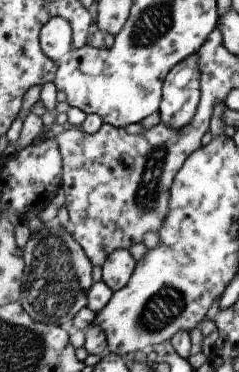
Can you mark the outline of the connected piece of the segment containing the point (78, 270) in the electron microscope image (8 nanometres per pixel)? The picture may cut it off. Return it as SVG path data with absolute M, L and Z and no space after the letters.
M59 223L53 228L49 224L41 224L41 230L37 234L30 234L22 250L22 259L24 262L23 274L21 277L21 294L19 296L19 306L25 311L25 314L38 322L39 324L61 325L72 320L75 313L86 306L87 290L91 283L91 263L85 252L75 240L71 232L65 229Z

